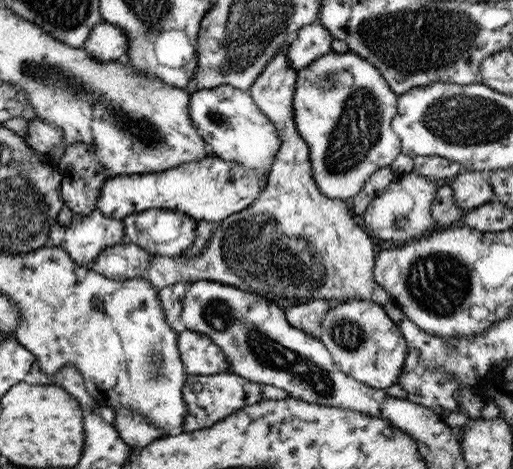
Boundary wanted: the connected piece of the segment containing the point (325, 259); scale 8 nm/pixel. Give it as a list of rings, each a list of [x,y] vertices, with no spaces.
[[[282,47],[248,89],[278,135],[278,150],[267,173],[266,187],[246,209],[219,222],[197,257],[149,255],[144,277],[154,290],[175,282],[214,280],[259,295],[282,311],[316,299],[368,300],[380,306],[391,303],[390,295],[373,279],[373,239],[354,222],[347,200],[331,200],[314,182],[308,146],[292,120],[296,73]]]

